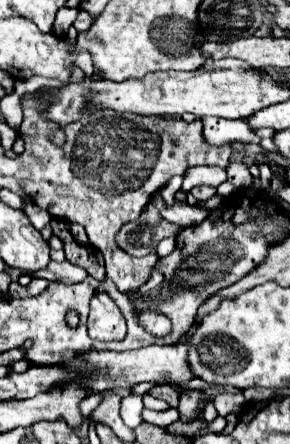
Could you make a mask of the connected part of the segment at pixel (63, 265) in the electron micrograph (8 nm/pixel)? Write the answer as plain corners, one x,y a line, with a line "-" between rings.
50,260
46,268
32,272
32,276
34,276
34,278
46,278
46,280
60,280
60,282
64,282
64,284
74,284
74,282
84,280
88,274
86,274
82,268
72,266
72,264
66,262
66,260
64,260
64,262
54,262
54,260

